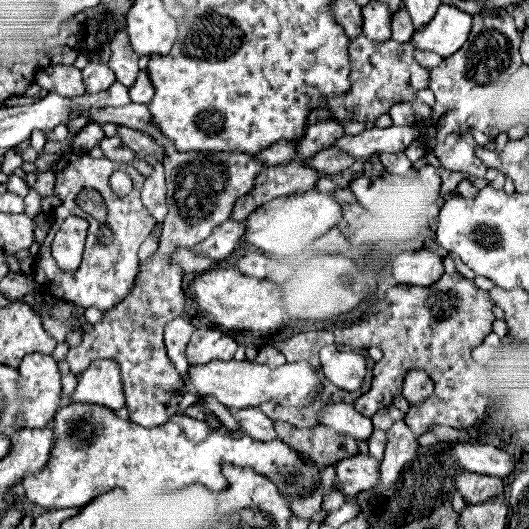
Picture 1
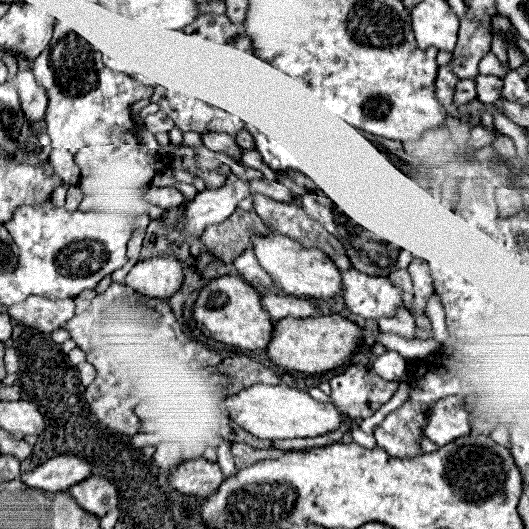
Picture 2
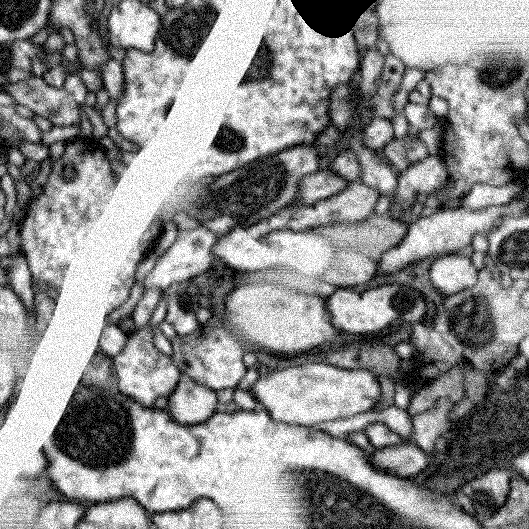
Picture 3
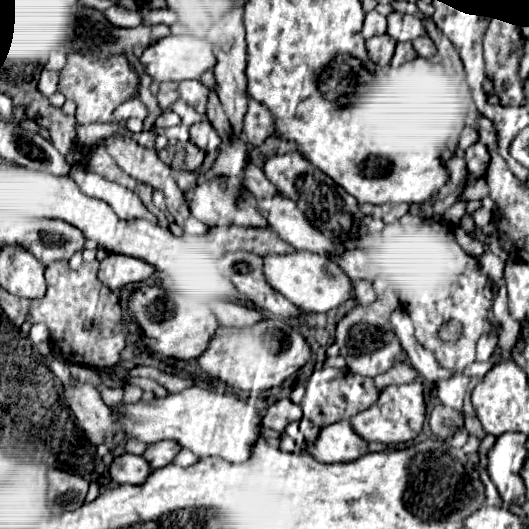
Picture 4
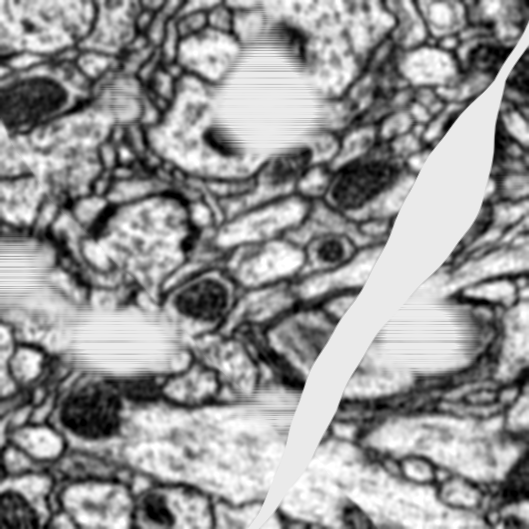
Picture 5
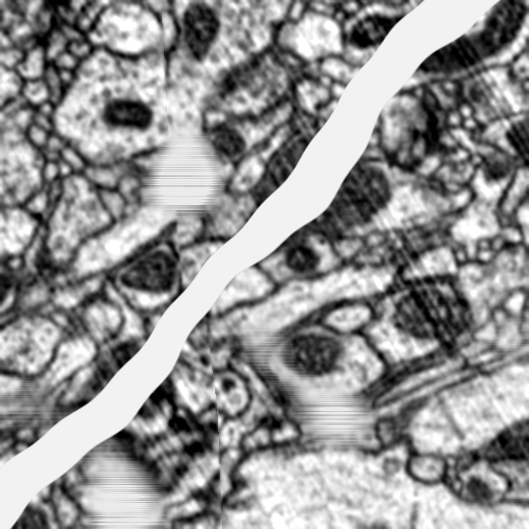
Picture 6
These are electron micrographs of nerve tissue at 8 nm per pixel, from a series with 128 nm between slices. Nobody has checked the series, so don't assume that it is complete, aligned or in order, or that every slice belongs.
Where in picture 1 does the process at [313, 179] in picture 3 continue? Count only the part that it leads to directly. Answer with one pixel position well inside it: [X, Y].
[332, 162]

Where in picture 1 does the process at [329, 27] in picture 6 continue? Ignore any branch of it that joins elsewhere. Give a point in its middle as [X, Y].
[447, 32]

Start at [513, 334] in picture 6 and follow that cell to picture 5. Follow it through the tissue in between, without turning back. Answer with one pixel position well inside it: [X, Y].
[526, 411]

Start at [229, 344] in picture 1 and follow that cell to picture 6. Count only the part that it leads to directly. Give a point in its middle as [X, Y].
[226, 392]

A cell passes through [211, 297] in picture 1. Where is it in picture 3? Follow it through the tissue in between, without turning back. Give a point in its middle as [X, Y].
[283, 321]

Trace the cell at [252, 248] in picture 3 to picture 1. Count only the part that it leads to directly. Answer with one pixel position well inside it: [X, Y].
[282, 229]

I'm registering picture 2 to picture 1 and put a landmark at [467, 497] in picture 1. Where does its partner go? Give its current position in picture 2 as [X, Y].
[95, 510]

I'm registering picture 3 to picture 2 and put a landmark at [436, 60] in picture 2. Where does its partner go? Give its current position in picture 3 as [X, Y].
[130, 61]

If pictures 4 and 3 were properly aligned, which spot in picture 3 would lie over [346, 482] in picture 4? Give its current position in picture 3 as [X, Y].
[191, 441]

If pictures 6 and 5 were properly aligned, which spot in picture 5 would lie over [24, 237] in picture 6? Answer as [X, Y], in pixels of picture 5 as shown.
[40, 205]

